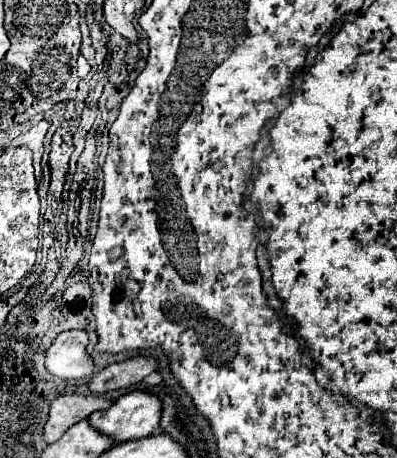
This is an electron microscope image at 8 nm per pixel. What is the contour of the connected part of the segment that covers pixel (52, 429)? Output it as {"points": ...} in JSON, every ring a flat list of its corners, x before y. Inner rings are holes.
{"points":[[64,395,52,401,48,421,44,427,44,441,58,441,72,425,86,419,90,413,98,409,110,407,112,401,102,397,82,397,82,395]]}

